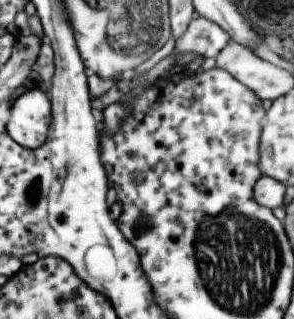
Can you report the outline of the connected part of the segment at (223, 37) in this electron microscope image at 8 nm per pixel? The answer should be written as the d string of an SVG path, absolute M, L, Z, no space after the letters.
M198 17L191 21L183 36L175 42L174 50L167 57L181 56L181 54L198 54L202 60L216 58L229 44L229 34L207 18Z

